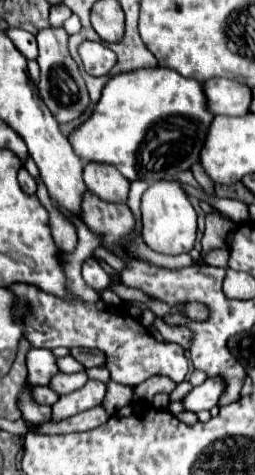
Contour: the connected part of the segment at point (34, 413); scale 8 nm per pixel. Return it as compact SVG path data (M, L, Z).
M28 392L20 394L20 408L22 408L22 416L24 416L26 420L30 420L30 422L46 422L48 416L52 414L50 408L40 406L40 404L36 404L34 400L30 400Z

